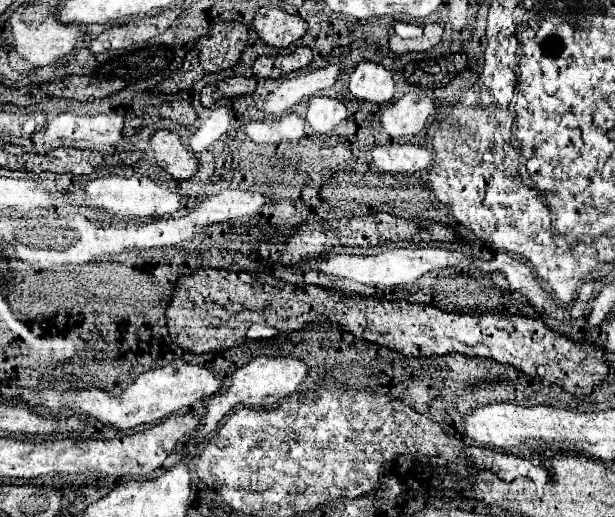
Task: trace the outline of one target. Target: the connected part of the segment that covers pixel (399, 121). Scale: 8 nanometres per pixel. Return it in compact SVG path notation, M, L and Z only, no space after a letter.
M405 94L395 104L383 110L381 122L389 136L405 136L405 134L419 134L429 118L429 104L435 100L427 94Z

